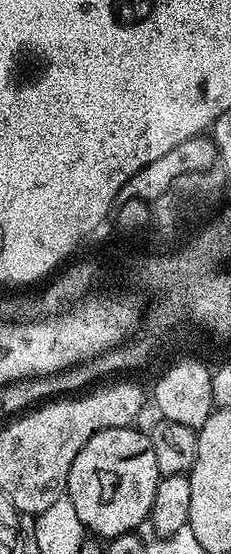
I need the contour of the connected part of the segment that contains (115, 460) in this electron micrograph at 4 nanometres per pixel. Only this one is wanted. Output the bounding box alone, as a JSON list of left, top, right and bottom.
[66,427,159,538]

